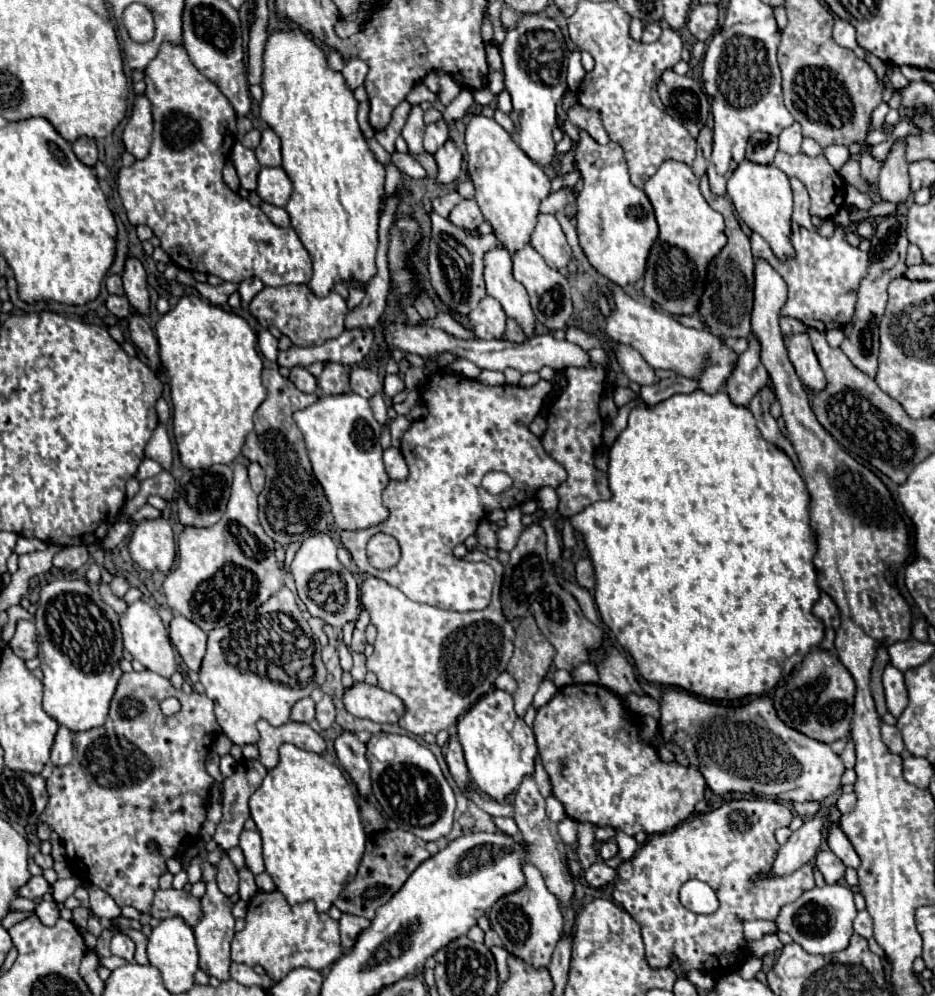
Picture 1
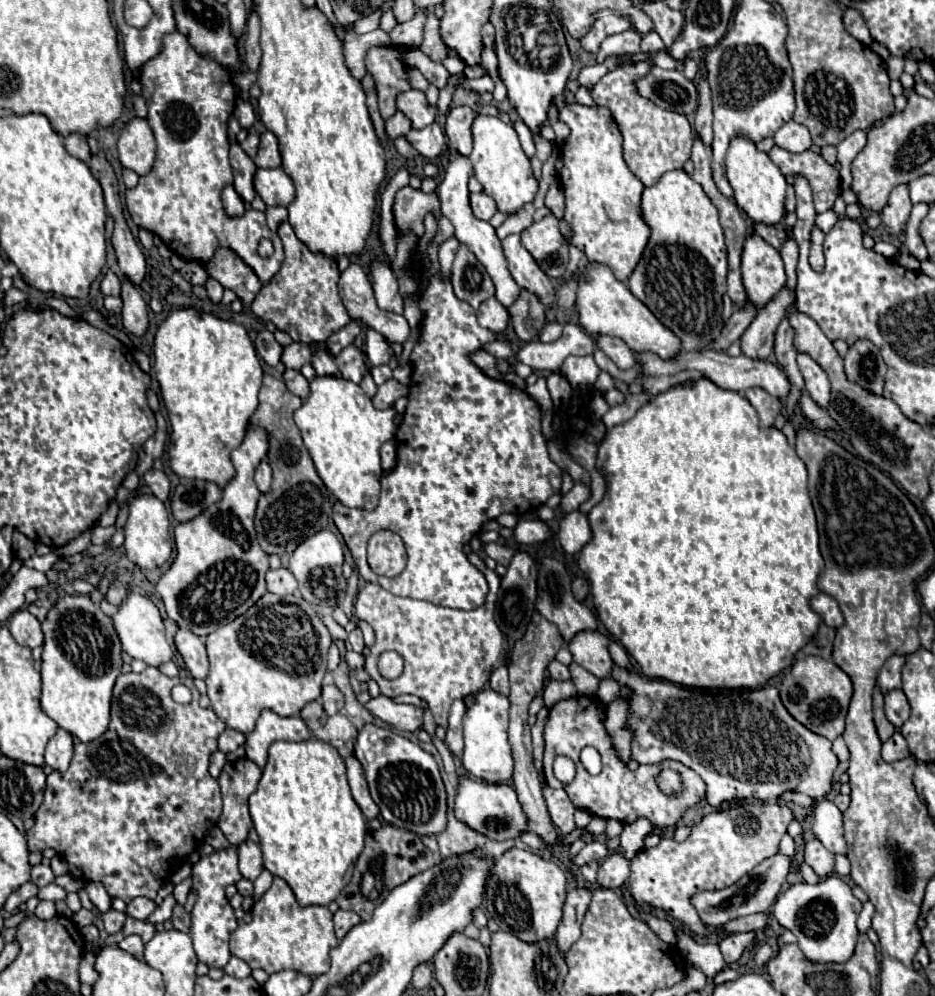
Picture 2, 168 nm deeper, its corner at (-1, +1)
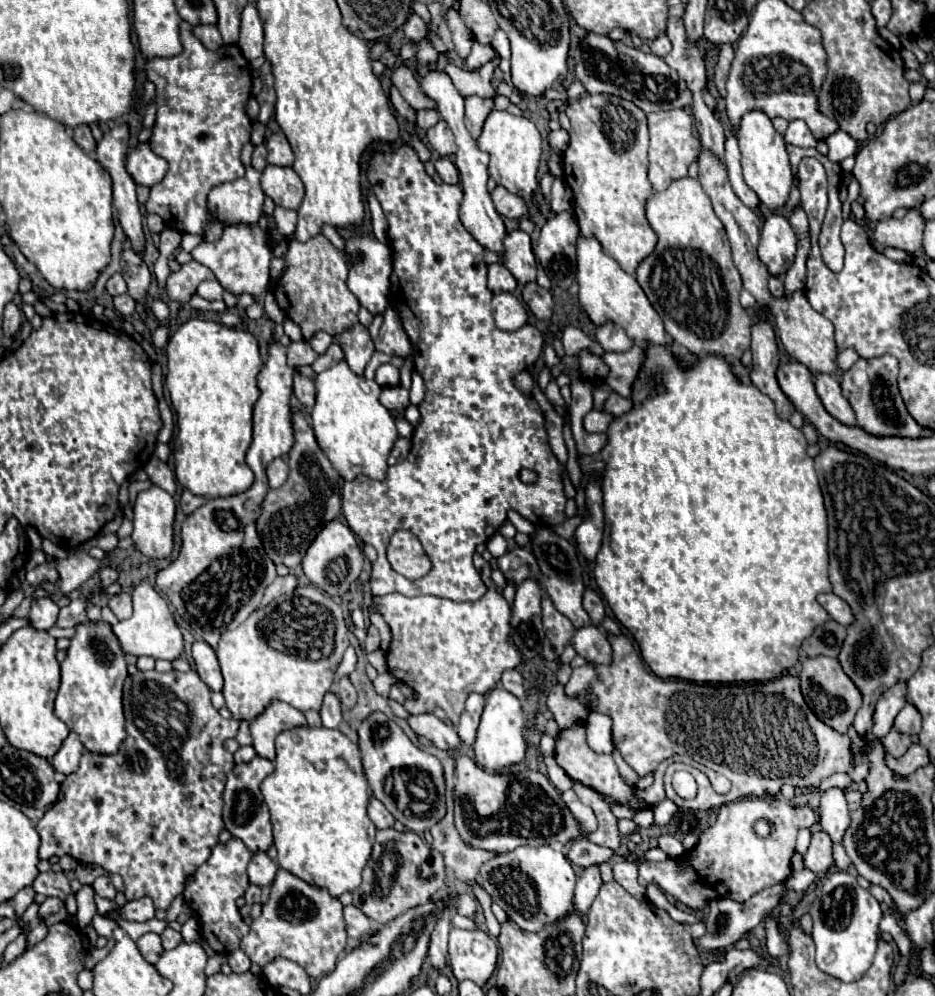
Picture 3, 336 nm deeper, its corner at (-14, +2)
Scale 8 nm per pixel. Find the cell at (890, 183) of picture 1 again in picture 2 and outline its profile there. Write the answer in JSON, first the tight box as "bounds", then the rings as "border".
{"bounds":[882,185,912,233],"border":[[[898,185],[888,197],[888,205],[882,209],[882,223],[888,233],[900,233],[910,217],[912,201],[908,195],[908,185]]]}

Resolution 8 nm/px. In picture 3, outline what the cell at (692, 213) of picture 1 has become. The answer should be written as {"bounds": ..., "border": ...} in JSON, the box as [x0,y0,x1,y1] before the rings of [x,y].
{"bounds":[635,178,751,358],"border":[[[681,178],[669,188],[655,192],[647,200],[647,220],[655,230],[659,242],[635,270],[635,280],[647,294],[649,302],[661,316],[665,332],[691,354],[721,354],[725,358],[741,358],[751,344],[751,318],[739,304],[741,276],[731,260],[731,246],[725,228],[715,216],[709,196],[703,192],[699,180]]]}

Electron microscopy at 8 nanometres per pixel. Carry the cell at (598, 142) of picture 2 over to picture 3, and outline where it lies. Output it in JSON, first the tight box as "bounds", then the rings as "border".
{"bounds":[563,94,657,274],"border":[[[583,94],[575,102],[567,106],[567,116],[571,120],[571,142],[563,152],[563,180],[573,190],[575,198],[575,216],[583,236],[599,238],[603,250],[617,260],[617,264],[633,274],[643,258],[647,258],[655,244],[657,234],[649,226],[645,218],[645,202],[653,194],[653,186],[647,178],[647,148],[649,148],[649,132],[647,132],[647,116],[633,102],[623,100],[613,94]]]}

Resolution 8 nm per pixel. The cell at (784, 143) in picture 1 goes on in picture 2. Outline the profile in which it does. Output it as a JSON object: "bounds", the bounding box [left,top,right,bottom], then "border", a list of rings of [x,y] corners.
{"bounds":[774,121,812,153],"border":[[[790,121],[786,125],[782,125],[776,135],[774,135],[774,143],[790,153],[802,153],[806,149],[812,147],[812,139],[810,139],[810,133],[808,133],[808,127],[796,123],[796,121]]]}

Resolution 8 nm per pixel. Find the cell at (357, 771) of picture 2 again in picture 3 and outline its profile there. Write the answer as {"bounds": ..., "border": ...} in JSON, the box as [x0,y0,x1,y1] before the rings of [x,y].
{"bounds":[369,798,395,830],"border":[[[371,798],[371,804],[369,804],[369,818],[379,830],[393,828],[395,824],[395,818],[389,814],[389,810],[381,802],[375,802],[375,798]]]}

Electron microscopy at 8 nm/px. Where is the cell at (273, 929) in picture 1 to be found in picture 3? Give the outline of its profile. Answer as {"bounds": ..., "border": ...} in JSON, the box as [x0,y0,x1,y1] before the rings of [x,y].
{"bounds":[241,868,347,978],"border":[[[279,868],[271,884],[269,900],[263,912],[253,920],[249,934],[241,940],[241,950],[253,964],[265,966],[271,958],[287,958],[297,962],[309,976],[321,978],[335,970],[339,954],[347,948],[347,932],[343,922],[343,904],[325,888],[317,888]]]}

